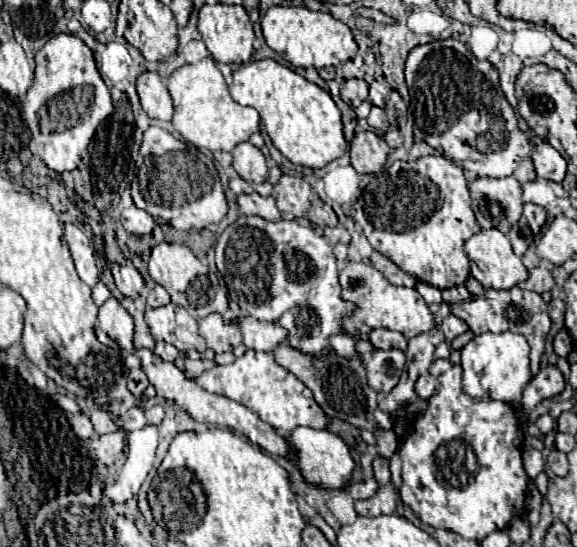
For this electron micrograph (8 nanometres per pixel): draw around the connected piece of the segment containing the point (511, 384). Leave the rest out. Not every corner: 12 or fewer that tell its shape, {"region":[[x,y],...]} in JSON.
{"region":[[476,335],[460,349],[474,401],[520,403],[532,379],[528,341]]}

